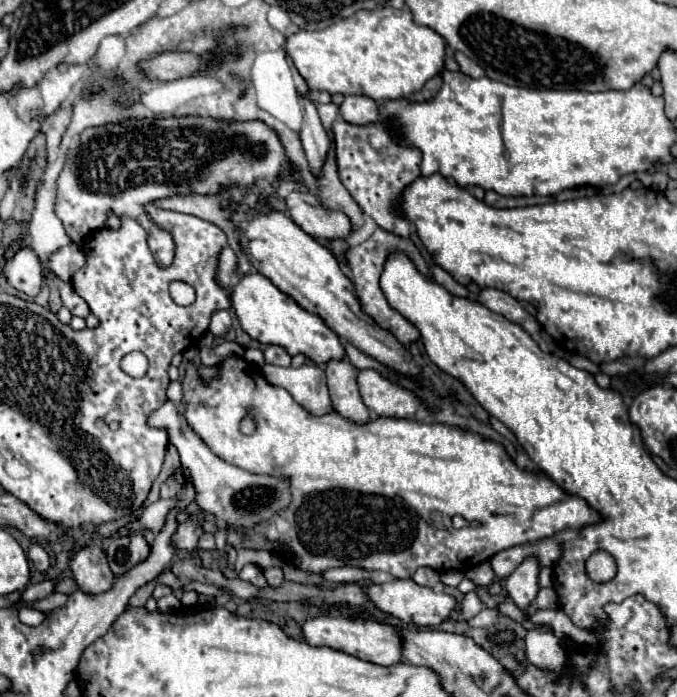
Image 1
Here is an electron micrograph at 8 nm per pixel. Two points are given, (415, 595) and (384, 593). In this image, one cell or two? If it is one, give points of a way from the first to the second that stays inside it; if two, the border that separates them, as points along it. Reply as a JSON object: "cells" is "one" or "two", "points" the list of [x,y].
{"cells":"one","points":[[401,591]]}

